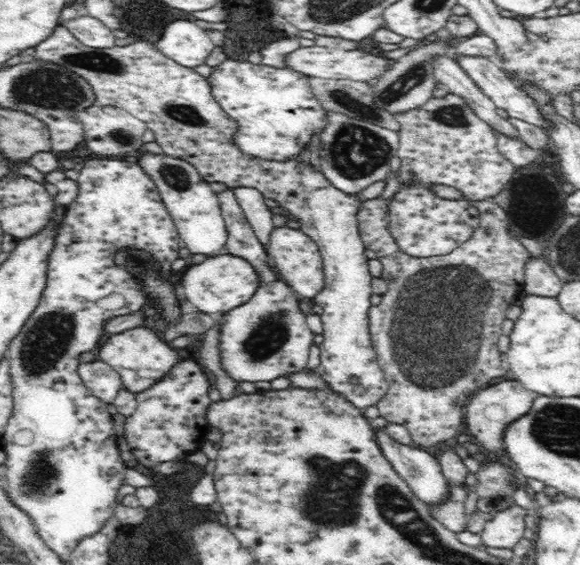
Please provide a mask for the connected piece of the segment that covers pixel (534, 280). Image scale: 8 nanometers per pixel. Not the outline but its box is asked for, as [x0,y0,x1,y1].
[525,257,563,297]

